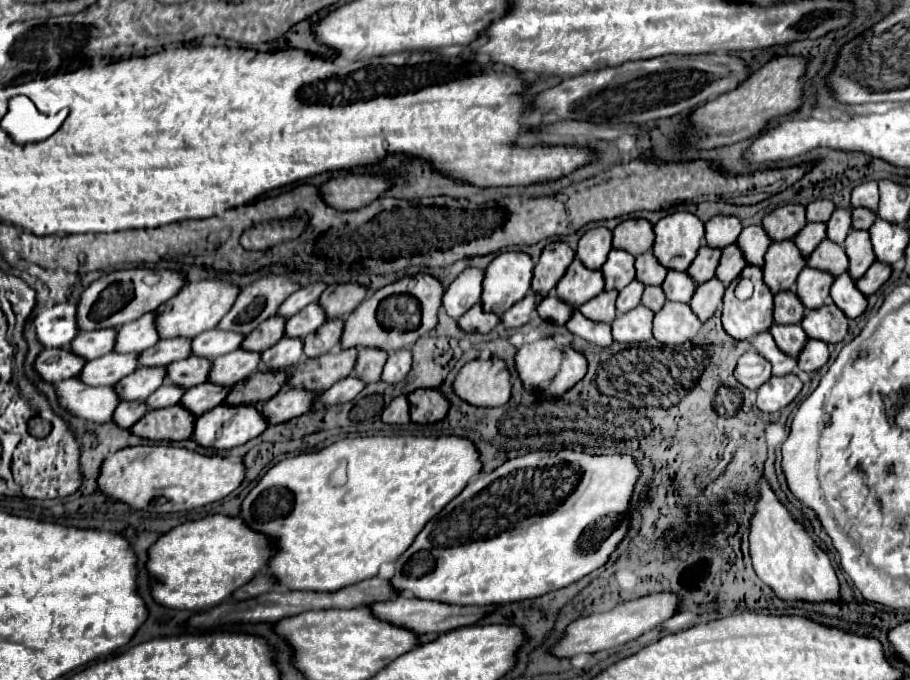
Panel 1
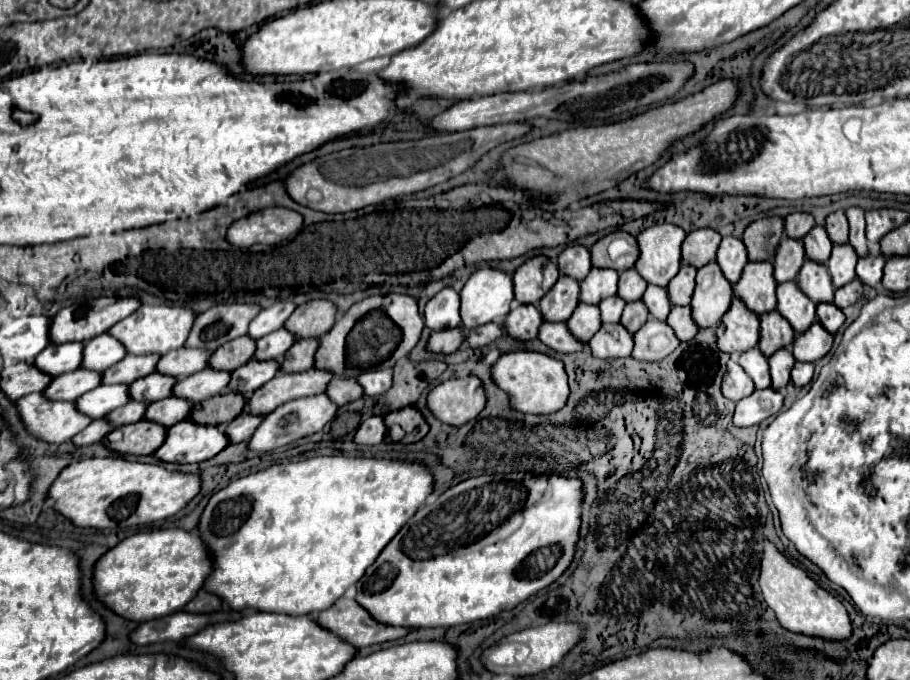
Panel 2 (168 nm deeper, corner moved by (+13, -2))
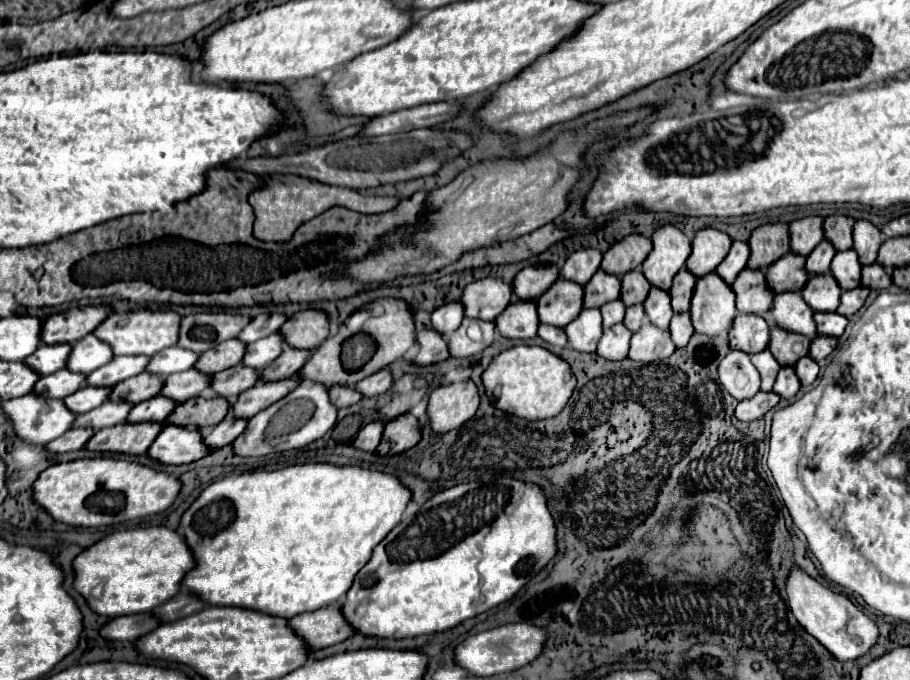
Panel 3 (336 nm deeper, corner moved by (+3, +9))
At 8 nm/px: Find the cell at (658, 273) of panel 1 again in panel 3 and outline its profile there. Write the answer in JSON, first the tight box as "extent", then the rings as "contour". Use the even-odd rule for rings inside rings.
{"extent":[621,271,651,307],"contour":[[[631,271],[621,277],[621,299],[625,307],[631,307],[635,303],[643,303],[647,299],[651,285],[643,277],[641,271]]]}

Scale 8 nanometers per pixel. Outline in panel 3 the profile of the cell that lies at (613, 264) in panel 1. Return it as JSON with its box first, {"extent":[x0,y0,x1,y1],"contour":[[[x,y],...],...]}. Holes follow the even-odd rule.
{"extent":[583,271,621,309],"contour":[[[597,271],[591,281],[585,285],[585,297],[583,297],[583,307],[593,309],[593,307],[603,307],[603,303],[609,303],[611,299],[619,299],[619,289],[621,281],[615,275],[609,275],[605,271]]]}

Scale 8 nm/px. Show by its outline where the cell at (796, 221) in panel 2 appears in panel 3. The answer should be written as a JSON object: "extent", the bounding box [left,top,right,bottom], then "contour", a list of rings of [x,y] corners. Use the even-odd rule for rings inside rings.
{"extent":[789,217,823,255],"contour":[[[805,217],[793,221],[789,225],[791,231],[791,253],[807,255],[823,241],[823,219],[821,217]]]}

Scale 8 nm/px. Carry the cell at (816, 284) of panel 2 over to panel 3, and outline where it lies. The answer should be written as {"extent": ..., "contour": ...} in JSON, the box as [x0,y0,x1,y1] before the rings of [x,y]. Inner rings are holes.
{"extent":[803,275,841,311],"contour":[[[815,275],[803,287],[803,301],[813,311],[835,311],[839,307],[841,289],[833,275]]]}

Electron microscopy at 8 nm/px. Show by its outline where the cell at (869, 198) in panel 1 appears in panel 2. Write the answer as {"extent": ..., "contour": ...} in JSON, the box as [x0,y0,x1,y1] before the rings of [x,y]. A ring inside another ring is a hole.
{"extent":[847,206,867,256],"contour":[[[851,206],[847,212],[849,220],[849,244],[855,248],[859,256],[867,254],[867,238],[865,238],[865,214],[859,206]]]}

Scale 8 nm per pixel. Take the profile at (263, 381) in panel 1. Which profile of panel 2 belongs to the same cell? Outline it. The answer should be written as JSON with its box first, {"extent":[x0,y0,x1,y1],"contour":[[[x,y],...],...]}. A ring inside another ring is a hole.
{"extent":[189,390,247,426],"contour":[[[229,390],[225,394],[217,394],[213,398],[197,402],[193,406],[193,412],[189,414],[189,418],[197,424],[221,426],[221,424],[227,424],[233,418],[237,418],[243,412],[245,404],[247,404],[247,400],[243,394]]]}

